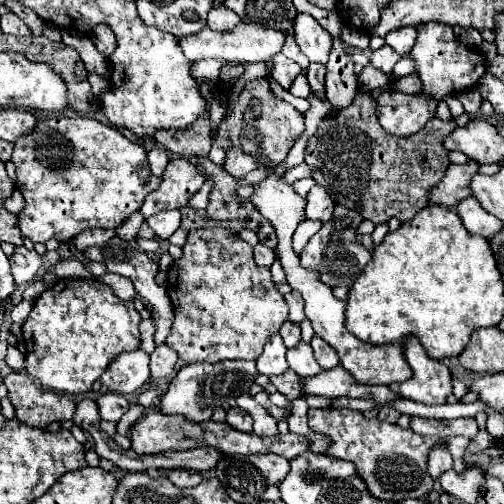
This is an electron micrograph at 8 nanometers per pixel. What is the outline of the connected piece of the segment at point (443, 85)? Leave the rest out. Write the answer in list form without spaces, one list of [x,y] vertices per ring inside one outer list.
[[[426,22],[418,26],[418,38],[408,58],[416,62],[416,74],[422,80],[422,90],[418,94],[384,90],[378,96],[378,120],[382,128],[392,136],[412,136],[420,132],[424,124],[434,118],[434,110],[438,108],[440,100],[444,100],[448,94],[458,94],[466,88],[476,86],[486,72],[486,58],[476,48],[464,46],[454,36],[452,26],[446,26],[442,22]]]

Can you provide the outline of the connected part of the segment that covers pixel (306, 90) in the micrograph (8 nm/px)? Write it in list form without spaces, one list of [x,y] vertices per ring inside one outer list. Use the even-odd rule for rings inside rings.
[[[300,72],[300,74],[294,78],[294,82],[292,82],[292,86],[290,86],[288,92],[290,92],[292,96],[298,96],[298,98],[308,98],[308,96],[310,96],[310,86],[308,86],[308,80],[306,80],[304,72]]]

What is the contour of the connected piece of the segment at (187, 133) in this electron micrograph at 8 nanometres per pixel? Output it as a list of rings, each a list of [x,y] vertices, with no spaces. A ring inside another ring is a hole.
[[[206,112],[200,116],[192,126],[184,130],[168,130],[168,132],[156,132],[156,142],[168,148],[170,152],[176,152],[188,160],[194,156],[208,156],[212,142],[210,142],[210,114]]]

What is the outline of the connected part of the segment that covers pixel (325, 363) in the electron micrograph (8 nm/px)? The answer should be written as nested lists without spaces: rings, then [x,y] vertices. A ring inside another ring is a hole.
[[[314,336],[310,344],[312,344],[314,354],[316,354],[316,360],[318,360],[318,364],[322,368],[336,368],[340,364],[336,350],[328,342],[324,342],[320,336]]]

